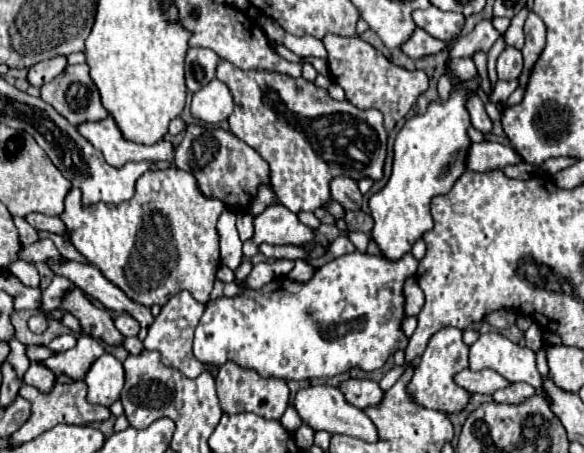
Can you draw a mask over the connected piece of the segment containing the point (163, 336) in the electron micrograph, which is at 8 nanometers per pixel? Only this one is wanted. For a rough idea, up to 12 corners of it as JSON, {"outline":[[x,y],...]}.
{"outline":[[188,291],[162,307],[144,347],[198,377],[192,339],[204,311]]}

